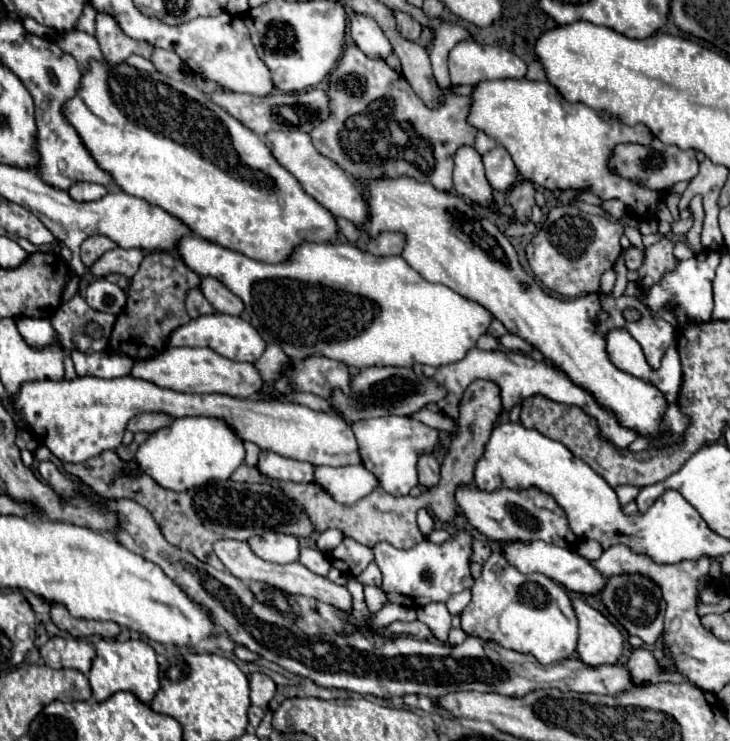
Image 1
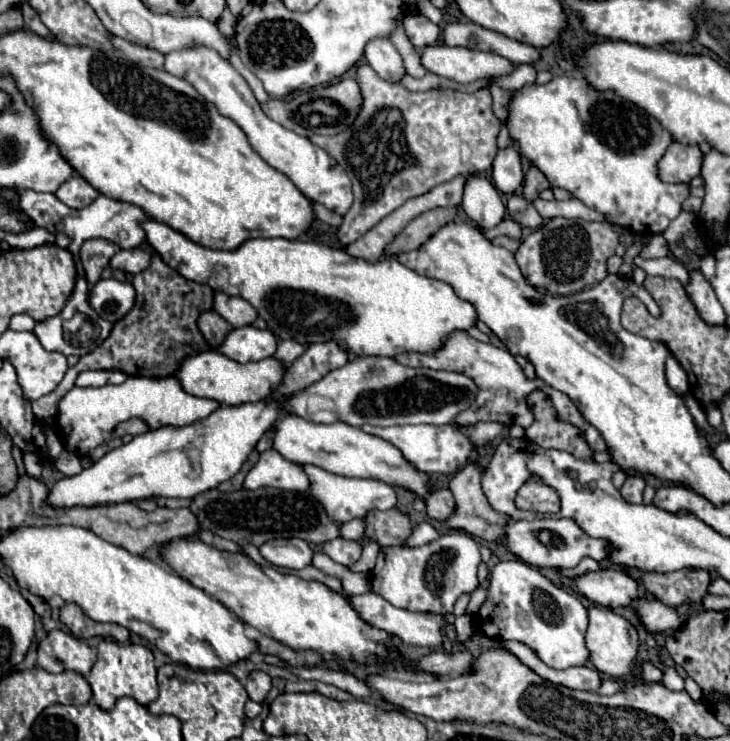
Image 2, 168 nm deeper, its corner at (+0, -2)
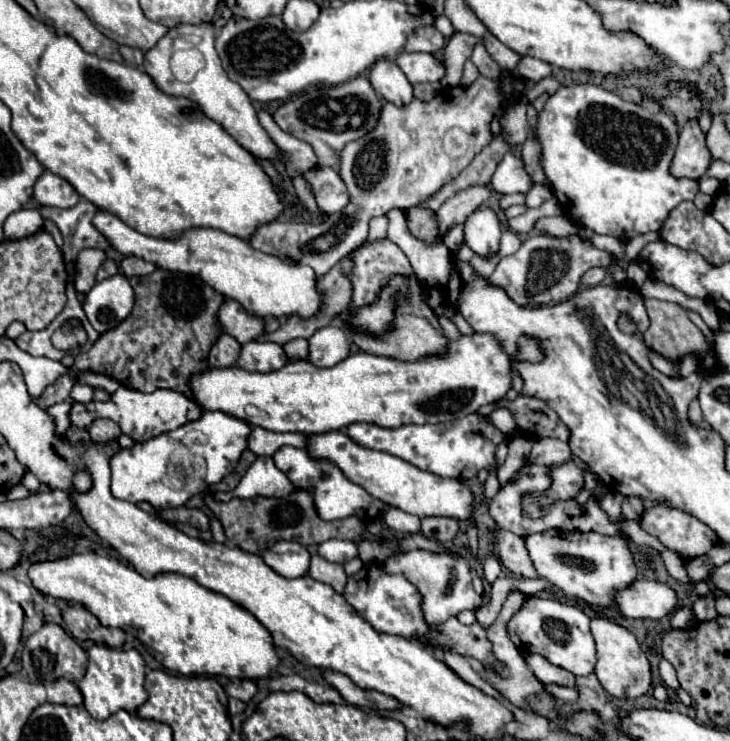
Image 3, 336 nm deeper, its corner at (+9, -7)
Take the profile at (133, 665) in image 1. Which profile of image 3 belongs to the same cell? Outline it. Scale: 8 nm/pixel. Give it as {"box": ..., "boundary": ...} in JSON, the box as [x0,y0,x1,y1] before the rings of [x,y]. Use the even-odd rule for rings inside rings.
{"box":[79,645,147,719],"boundary":[[[93,645],[89,651],[89,665],[85,677],[79,681],[79,689],[83,693],[83,704],[95,719],[107,719],[109,715],[125,709],[127,713],[135,713],[139,705],[147,701],[147,691],[143,687],[145,681],[145,661],[135,651],[117,651],[107,645]]]}

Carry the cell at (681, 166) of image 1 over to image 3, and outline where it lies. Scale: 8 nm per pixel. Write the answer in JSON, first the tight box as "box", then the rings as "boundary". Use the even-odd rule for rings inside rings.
{"box":[669,121,711,179],"boundary":[[[691,121],[683,125],[673,163],[669,167],[671,175],[677,179],[699,179],[709,167],[709,163],[711,155],[705,147],[705,135],[701,133],[699,123]]]}

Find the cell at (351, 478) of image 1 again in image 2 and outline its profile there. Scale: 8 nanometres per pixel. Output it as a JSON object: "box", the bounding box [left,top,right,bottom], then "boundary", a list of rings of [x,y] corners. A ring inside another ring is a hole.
{"box":[302,464,396,522],"boundary":[[[312,464],[302,466],[310,478],[310,494],[324,506],[328,516],[336,522],[350,522],[352,518],[364,518],[370,510],[390,510],[396,506],[396,492],[392,486],[380,480],[364,480],[364,478],[346,478],[322,470]]]}

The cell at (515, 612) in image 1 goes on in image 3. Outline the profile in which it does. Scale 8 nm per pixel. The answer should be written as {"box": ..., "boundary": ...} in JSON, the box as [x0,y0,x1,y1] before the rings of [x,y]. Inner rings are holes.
{"box":[507,597,595,675],"boundary":[[[527,597],[519,611],[509,619],[507,635],[521,653],[537,653],[551,665],[563,667],[573,675],[589,675],[595,669],[595,643],[589,631],[589,617],[579,607],[555,599]]]}

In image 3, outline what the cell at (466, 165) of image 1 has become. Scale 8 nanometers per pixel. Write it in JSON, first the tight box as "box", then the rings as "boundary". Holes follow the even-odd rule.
{"box":[463,207,501,255],"boundary":[[[477,207],[463,223],[465,243],[477,255],[493,255],[499,251],[501,225],[497,215],[489,207]]]}

